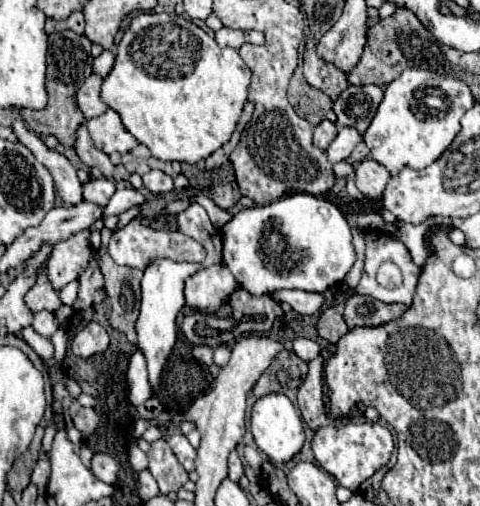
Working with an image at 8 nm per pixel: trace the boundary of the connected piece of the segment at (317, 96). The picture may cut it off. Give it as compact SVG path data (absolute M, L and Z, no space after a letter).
M298 67L294 77L290 79L288 87L288 101L296 109L300 117L310 121L312 125L318 125L326 119L326 113L332 109L332 101L328 95L324 95L320 89L306 83L302 69Z

